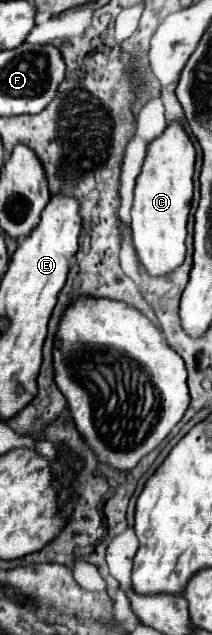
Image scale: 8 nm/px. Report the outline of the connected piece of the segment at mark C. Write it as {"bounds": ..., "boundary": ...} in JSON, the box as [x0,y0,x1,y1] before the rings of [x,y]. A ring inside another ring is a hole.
{"bounds":[131,122,195,278],"boundary":[[[177,122],[167,126],[167,130],[147,146],[147,156],[135,184],[131,230],[139,262],[145,268],[145,272],[153,278],[171,274],[185,260],[185,226],[193,198],[193,164],[195,148],[189,142],[187,132]]]}

